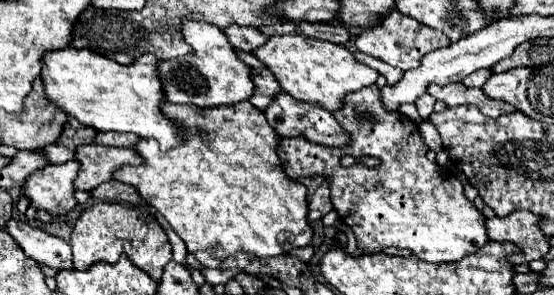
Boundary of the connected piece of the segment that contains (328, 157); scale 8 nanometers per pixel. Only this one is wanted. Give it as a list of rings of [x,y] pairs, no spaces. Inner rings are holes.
[[[377,84],[367,86],[365,90],[357,90],[357,94],[349,94],[349,98],[345,98],[345,110],[337,110],[335,120],[349,136],[347,146],[331,148],[331,146],[313,144],[307,138],[281,138],[277,154],[289,178],[299,178],[299,176],[311,178],[317,174],[329,182],[331,204],[339,214],[341,222],[355,232],[359,250],[377,252],[381,248],[395,246],[395,248],[411,250],[417,258],[425,262],[443,264],[443,262],[461,260],[489,242],[485,232],[485,216],[475,208],[471,200],[467,200],[467,196],[463,194],[463,184],[455,178],[451,170],[427,160],[429,148],[425,146],[417,124],[411,122],[409,118],[401,118],[397,110],[395,112],[385,110],[385,106],[381,106],[381,90],[377,88]],[[367,116],[373,116],[373,122],[369,122]],[[343,156],[353,156],[357,162],[353,162],[349,168],[343,168],[339,162]],[[363,156],[373,156],[379,160],[379,164],[367,168],[359,164]]]

